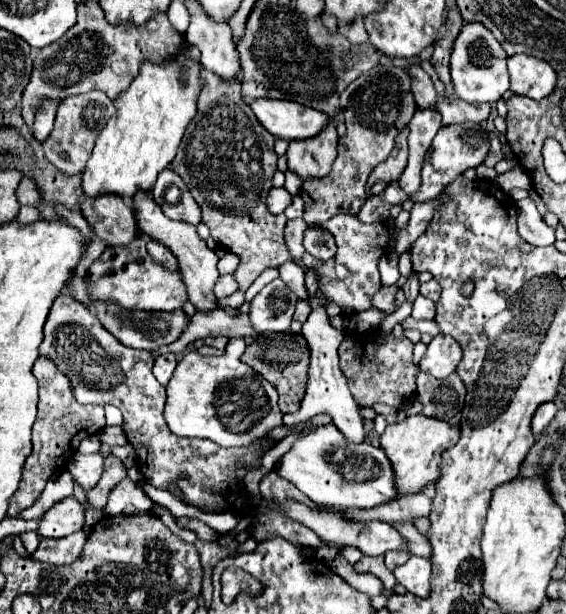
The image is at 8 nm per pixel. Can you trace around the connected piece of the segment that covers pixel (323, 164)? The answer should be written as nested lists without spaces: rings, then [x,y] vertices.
[[[329,120],[327,128],[313,136],[311,140],[293,140],[287,148],[287,164],[289,170],[299,174],[303,180],[309,176],[327,176],[331,164],[337,156],[337,130],[333,120]]]

